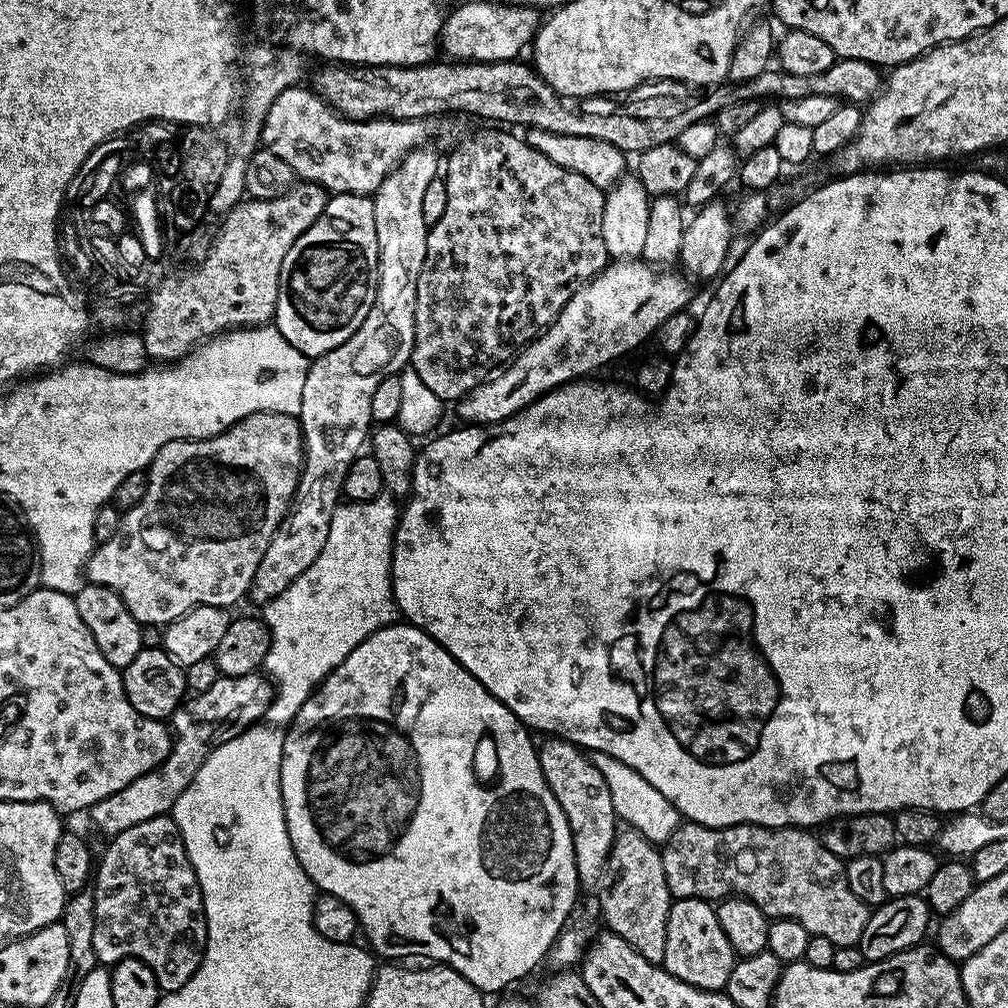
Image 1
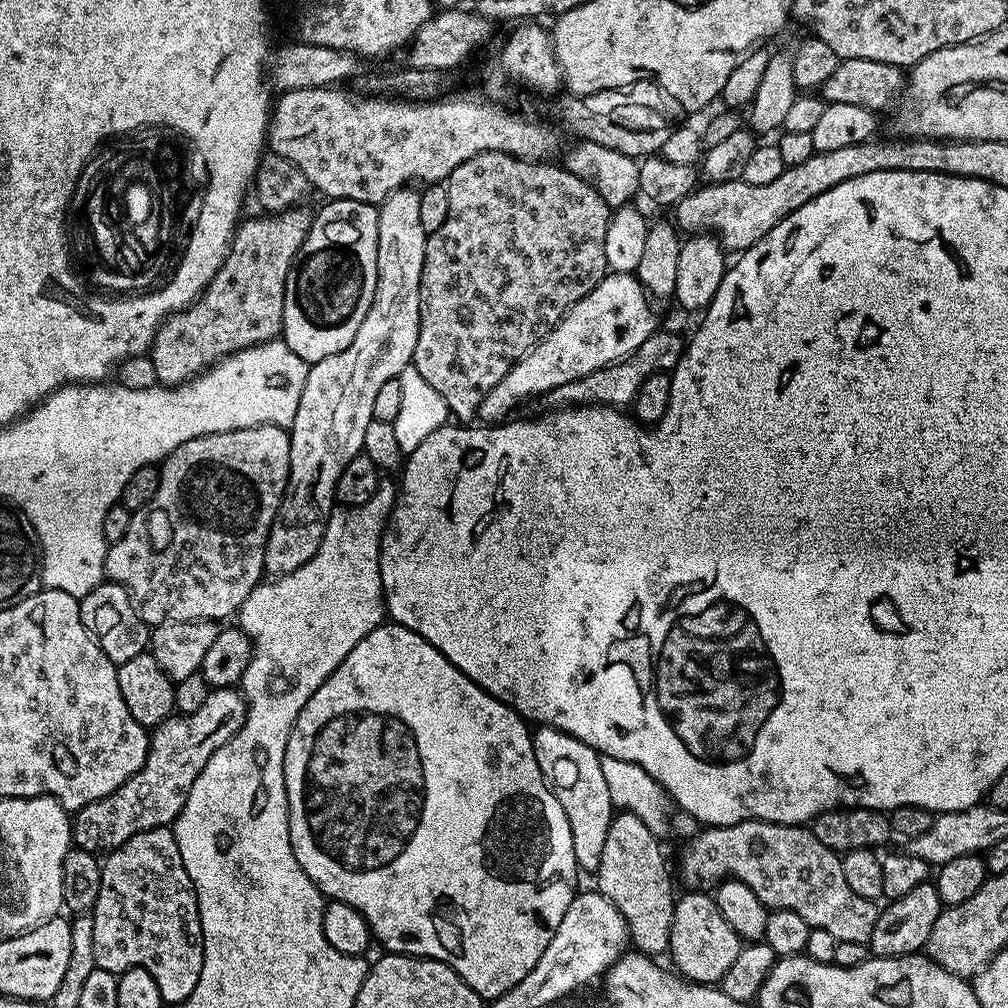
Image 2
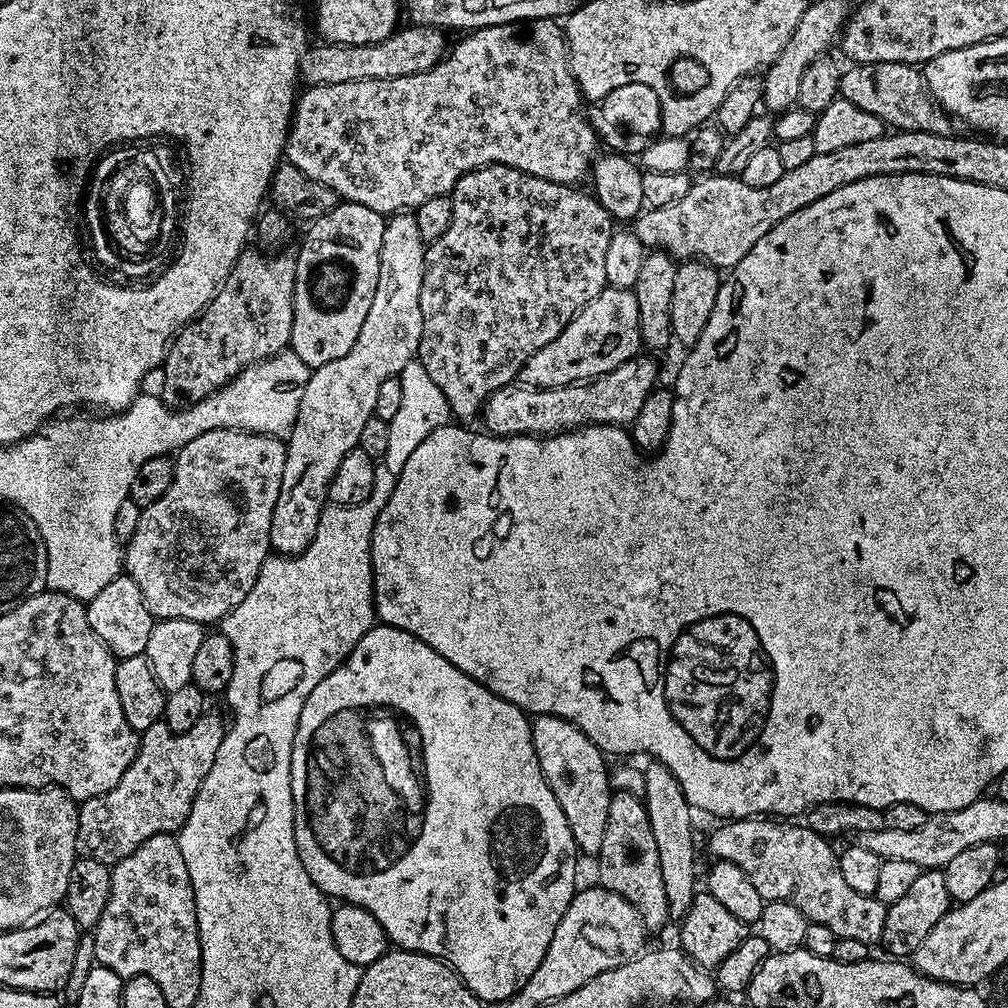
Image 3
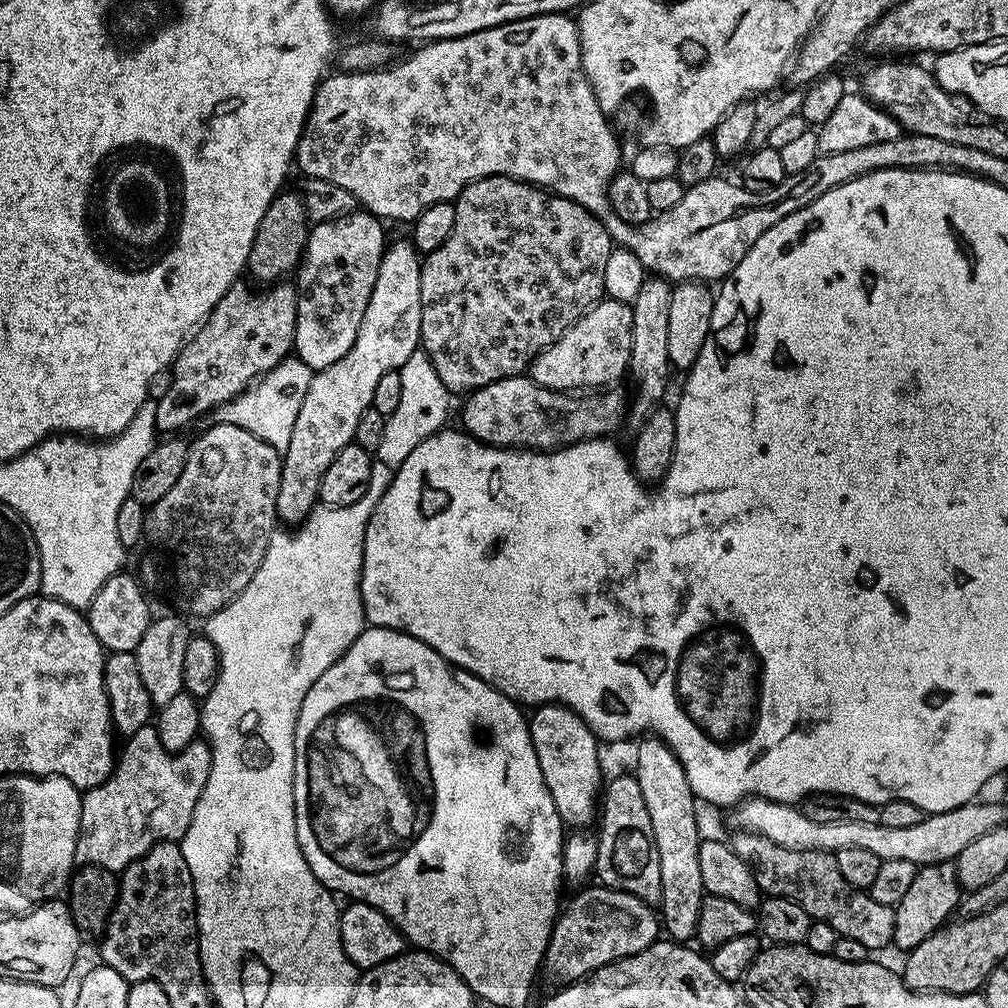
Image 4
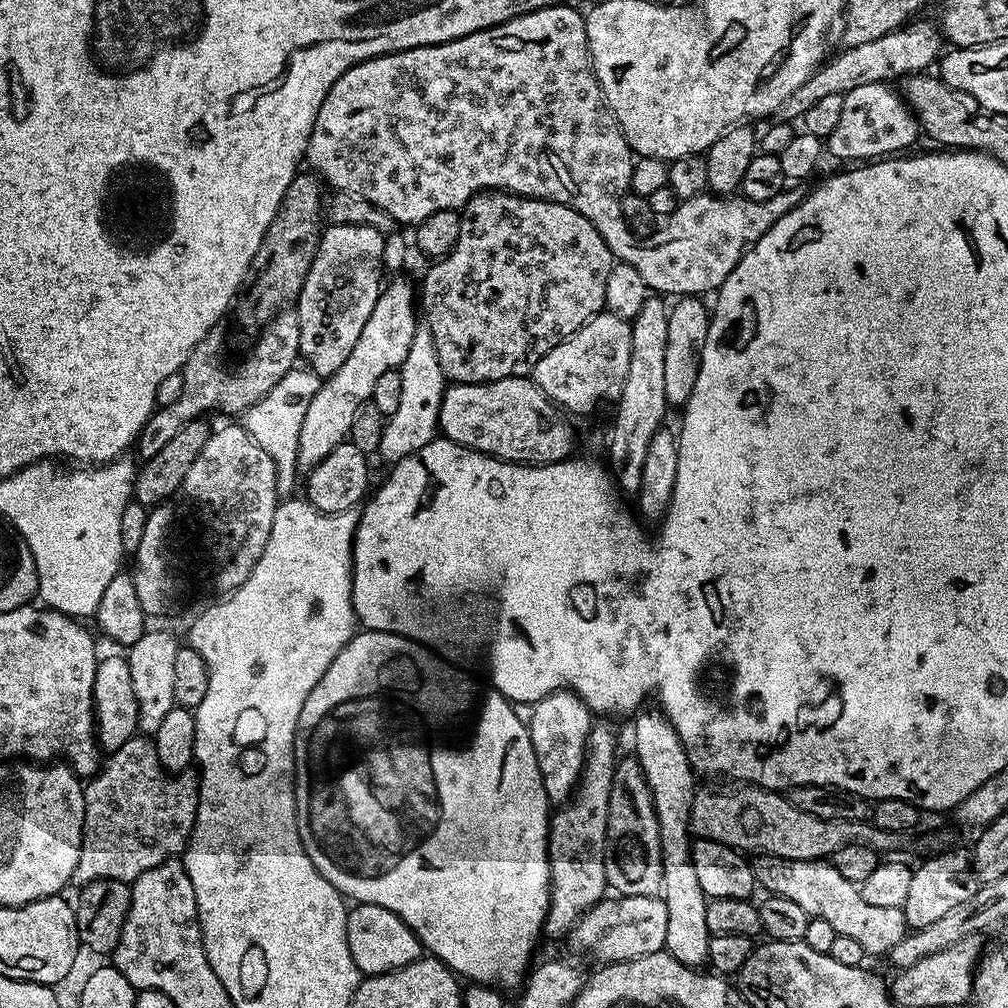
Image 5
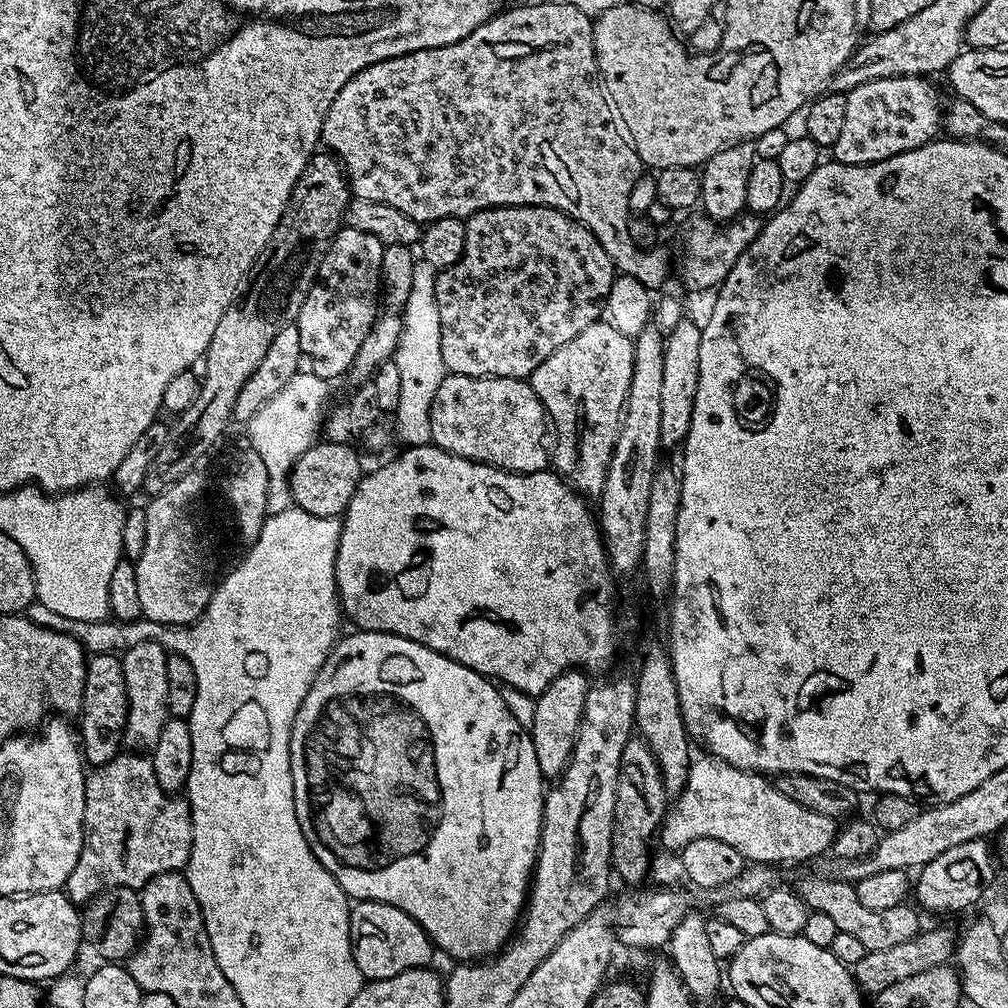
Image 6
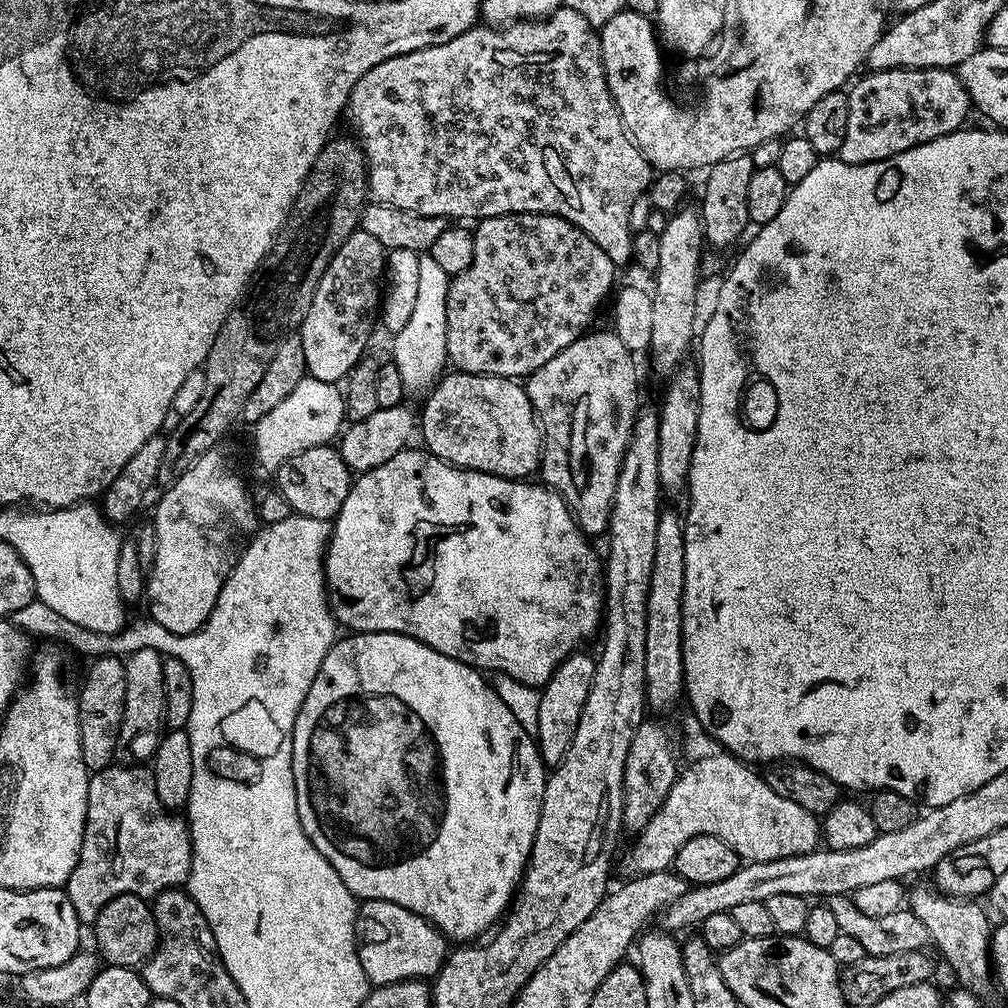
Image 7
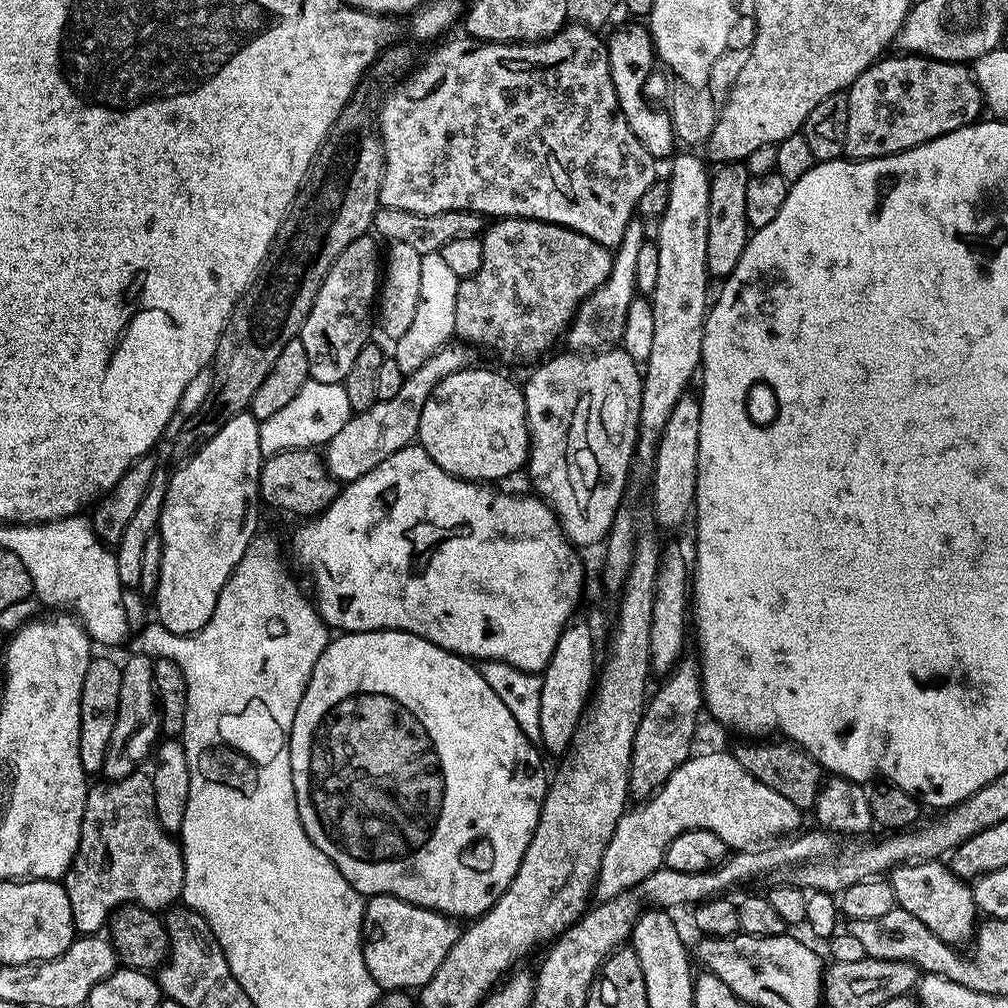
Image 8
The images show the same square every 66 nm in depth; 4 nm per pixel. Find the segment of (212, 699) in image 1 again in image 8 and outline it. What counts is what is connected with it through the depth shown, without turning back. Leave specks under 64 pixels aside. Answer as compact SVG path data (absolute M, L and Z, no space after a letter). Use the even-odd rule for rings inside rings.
M134 771L121 780L93 783L88 789L80 845L72 860L72 867L62 881L70 898L70 910L77 933L99 933L107 925L112 913L124 904L137 904L139 908L149 908L151 912L160 914L183 897L184 854L177 837L158 822L152 778L147 771L143 771Z

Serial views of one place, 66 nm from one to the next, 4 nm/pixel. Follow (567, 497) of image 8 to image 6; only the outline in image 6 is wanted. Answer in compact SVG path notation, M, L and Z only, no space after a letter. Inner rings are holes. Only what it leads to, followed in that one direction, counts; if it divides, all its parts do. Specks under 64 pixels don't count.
M606 322L591 324L586 326L586 330L582 330L582 334L570 338L566 346L558 346L558 350L554 350L554 354L550 354L550 358L546 358L546 362L542 362L542 366L538 366L538 370L534 370L530 377L534 394L538 394L545 409L556 408L556 416L554 412L555 435L557 432L568 444L576 440L576 452L560 452L557 456L555 453L555 471L563 476L577 493L588 498L599 497L600 491L604 489L608 463L614 454L614 442L618 442L624 403L630 390L630 378L634 366L632 341L633 337L621 334L620 331L614 330L614 326Z

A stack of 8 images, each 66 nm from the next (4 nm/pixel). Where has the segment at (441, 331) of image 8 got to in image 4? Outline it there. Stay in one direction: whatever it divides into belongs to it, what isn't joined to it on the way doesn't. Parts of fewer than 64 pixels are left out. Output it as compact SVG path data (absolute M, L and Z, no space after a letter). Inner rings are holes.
M416 349L414 354L406 360L399 371L401 379L401 401L394 410L394 414L387 417L378 450L374 453L375 459L390 466L393 470L400 468L402 462L410 456L415 447L420 446L426 438L443 429L448 416L452 394L442 385L434 370L433 363L423 352Z

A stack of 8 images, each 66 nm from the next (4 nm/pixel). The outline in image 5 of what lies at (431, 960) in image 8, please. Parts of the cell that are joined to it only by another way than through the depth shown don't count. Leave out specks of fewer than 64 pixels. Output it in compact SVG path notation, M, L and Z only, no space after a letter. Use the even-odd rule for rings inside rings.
M356 904L348 913L346 922L346 942L350 946L350 958L354 958L354 966L365 977L386 974L390 970L398 970L410 962L420 959L422 945L420 940L390 910L377 904Z

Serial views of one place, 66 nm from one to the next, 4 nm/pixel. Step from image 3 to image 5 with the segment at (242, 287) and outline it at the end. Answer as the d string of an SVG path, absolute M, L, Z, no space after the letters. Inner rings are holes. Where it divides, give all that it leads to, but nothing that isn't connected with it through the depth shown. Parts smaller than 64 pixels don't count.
M295 310L278 313L265 328L260 329L253 340L256 341L253 342L248 357L233 368L224 357L224 336L220 330L208 332L206 338L194 346L180 372L182 394L174 402L157 407L136 438L134 448L135 451L140 451L141 461L154 458L154 454L158 454L158 450L162 450L162 446L167 446L174 438L174 434L182 431L190 421L208 414L204 412L212 412L217 408L218 411L225 412L228 418L236 418L257 404L270 390L274 390L274 386L282 382L285 374L297 367L296 360L301 359L298 314Z

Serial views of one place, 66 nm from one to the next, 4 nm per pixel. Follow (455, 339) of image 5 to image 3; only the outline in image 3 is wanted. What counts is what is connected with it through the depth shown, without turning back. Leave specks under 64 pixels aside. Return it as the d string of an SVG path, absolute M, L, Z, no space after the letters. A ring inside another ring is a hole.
M491 164L478 170L470 170L452 188L450 193L454 215L450 217L450 227L442 238L427 245L424 250L424 273L422 274L422 294L420 305L422 306L422 338L418 361L426 368L431 381L441 390L448 403L451 415L457 421L468 422L471 416L481 415L484 403L490 394L494 394L500 388L507 388L513 383L515 376L523 373L528 359L542 346L554 342L558 334L571 322L576 315L584 309L598 294L609 287L606 278L606 250L610 247L610 238L614 231L614 217L597 202L591 191L583 192L583 187L570 184L550 182L546 178L538 178L534 174L526 174L517 168L511 168L505 164Z

